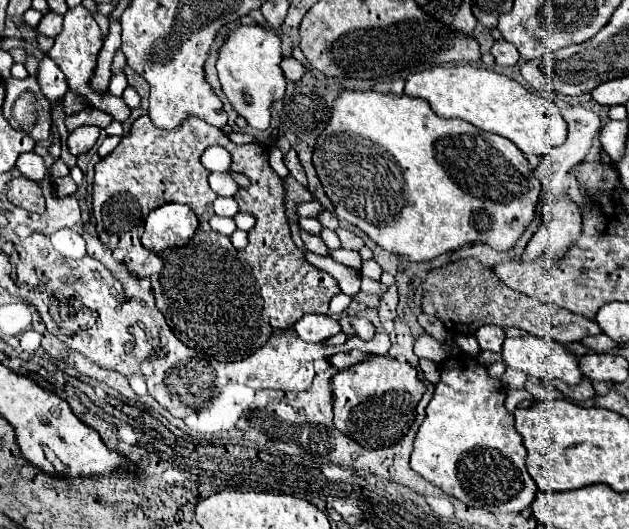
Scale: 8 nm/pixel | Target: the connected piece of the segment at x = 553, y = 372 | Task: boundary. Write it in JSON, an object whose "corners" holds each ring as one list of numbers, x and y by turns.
{"corners":[[517,337,517,339,505,339,503,349,503,363,511,369,523,371,529,377,535,377,539,381,547,381,547,379,561,379,569,385,577,385,581,381,581,371,577,365,577,357,573,353,569,353,561,343,551,341,551,339,539,339,539,337]]}

